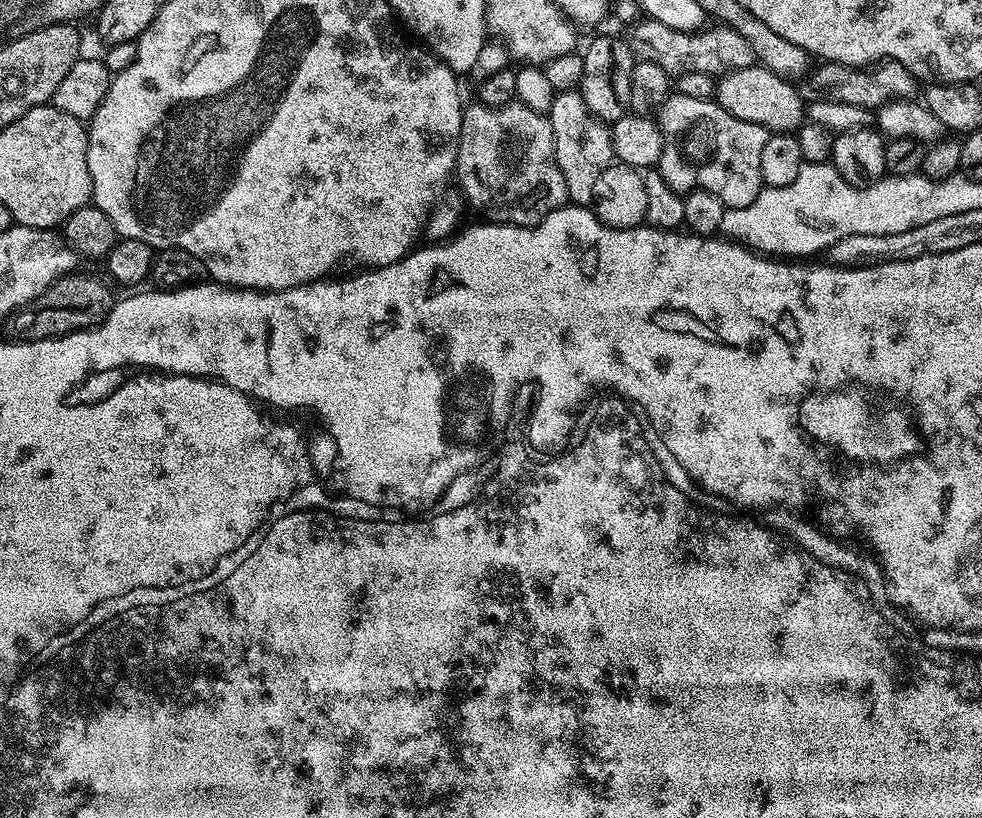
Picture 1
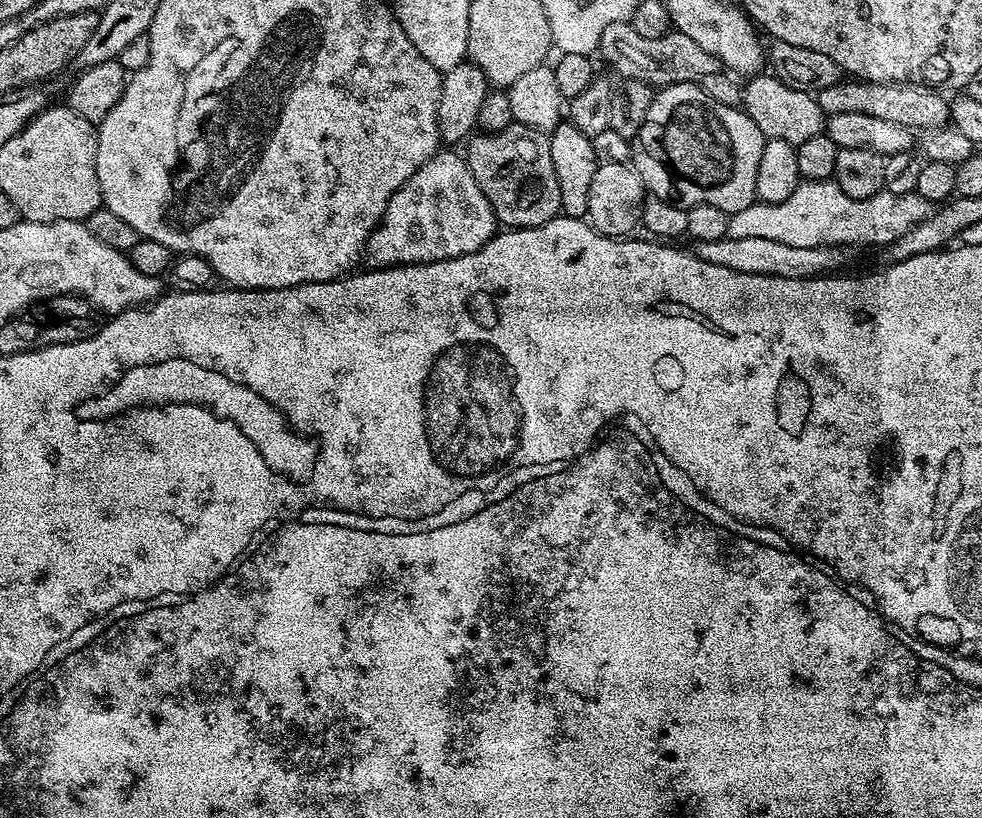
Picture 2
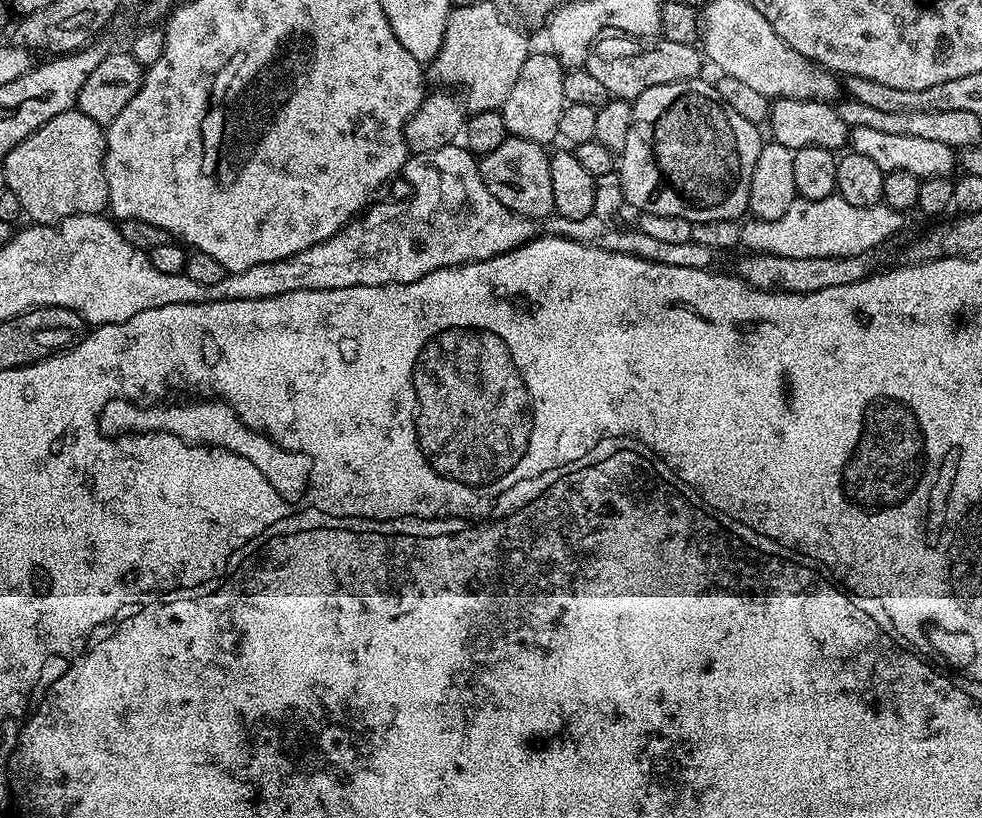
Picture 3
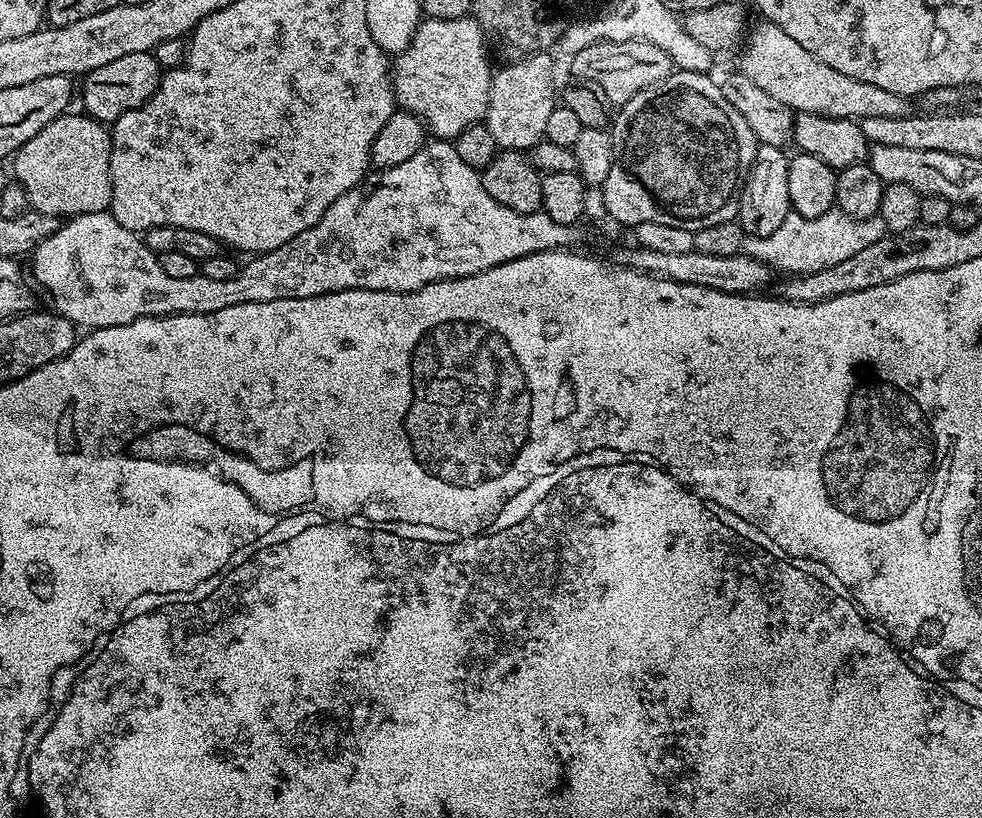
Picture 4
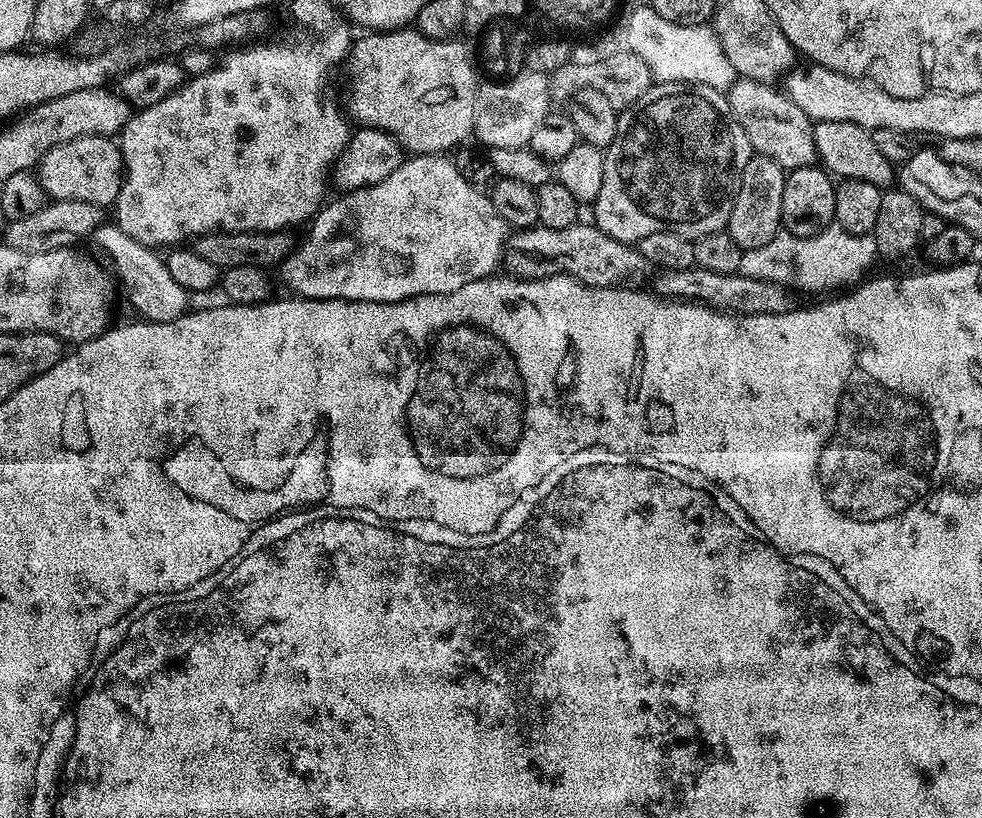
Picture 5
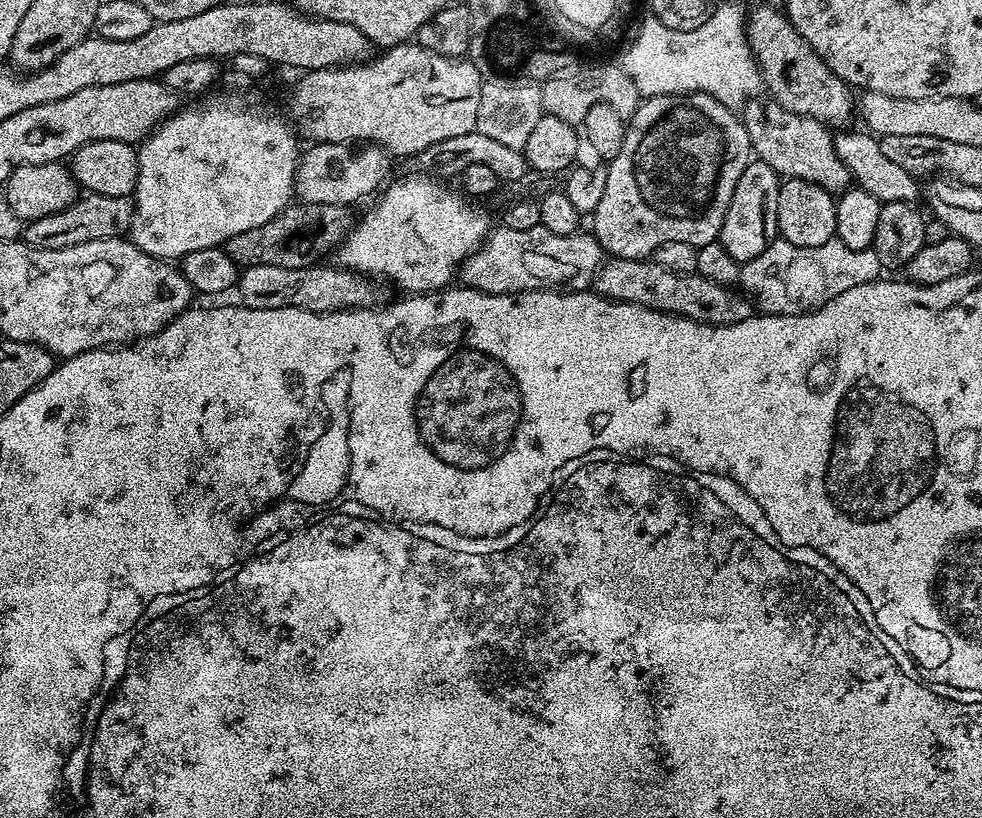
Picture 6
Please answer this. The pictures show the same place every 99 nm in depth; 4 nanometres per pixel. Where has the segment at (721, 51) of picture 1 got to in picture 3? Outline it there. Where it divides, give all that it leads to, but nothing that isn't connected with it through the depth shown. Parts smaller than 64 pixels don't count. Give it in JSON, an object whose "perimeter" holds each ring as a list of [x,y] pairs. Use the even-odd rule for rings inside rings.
{"perimeter":[[[604,34],[593,43],[586,67],[594,78],[598,78],[598,82],[602,82],[602,86],[606,86],[609,97],[631,102],[650,90],[650,86],[697,79],[701,75],[700,60],[702,52],[696,44],[627,34]]]}

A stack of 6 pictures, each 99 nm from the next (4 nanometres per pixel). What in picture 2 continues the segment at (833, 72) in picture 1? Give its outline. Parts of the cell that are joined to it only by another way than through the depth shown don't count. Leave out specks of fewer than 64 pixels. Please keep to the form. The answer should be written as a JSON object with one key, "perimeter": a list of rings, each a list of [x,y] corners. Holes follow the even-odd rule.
{"perimeter":[[[842,78],[834,86],[826,86],[826,90],[815,93],[818,106],[824,111],[825,117],[833,116],[834,114],[870,114],[873,118],[883,118],[889,122],[898,122],[898,126],[906,126],[913,130],[927,130],[929,128],[942,128],[949,123],[950,120],[950,104],[946,99],[944,101],[945,93],[929,86],[928,84],[874,84],[871,80],[862,80],[859,78]]]}

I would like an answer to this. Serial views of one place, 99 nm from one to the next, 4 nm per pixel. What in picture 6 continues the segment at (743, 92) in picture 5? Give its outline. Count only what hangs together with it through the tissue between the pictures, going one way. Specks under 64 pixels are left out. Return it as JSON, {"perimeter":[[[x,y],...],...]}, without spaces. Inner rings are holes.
{"perimeter":[[[768,102],[765,108],[751,108],[747,109],[748,113],[743,113],[742,119],[753,153],[781,178],[814,182],[833,194],[845,191],[853,183],[852,169],[840,159],[836,141],[827,124],[794,114],[775,102]]]}

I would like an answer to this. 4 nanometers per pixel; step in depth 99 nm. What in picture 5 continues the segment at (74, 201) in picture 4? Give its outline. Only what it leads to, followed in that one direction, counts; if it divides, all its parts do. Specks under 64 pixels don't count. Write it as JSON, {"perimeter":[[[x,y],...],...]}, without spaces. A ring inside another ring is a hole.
{"perimeter":[[[79,136],[68,144],[58,144],[38,165],[39,182],[52,200],[81,200],[101,206],[115,205],[124,174],[119,143],[106,136]]]}

